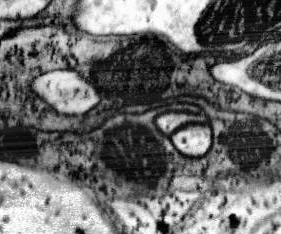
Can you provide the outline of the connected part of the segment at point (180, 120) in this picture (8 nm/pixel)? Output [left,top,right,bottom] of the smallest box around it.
[155,112,209,136]

